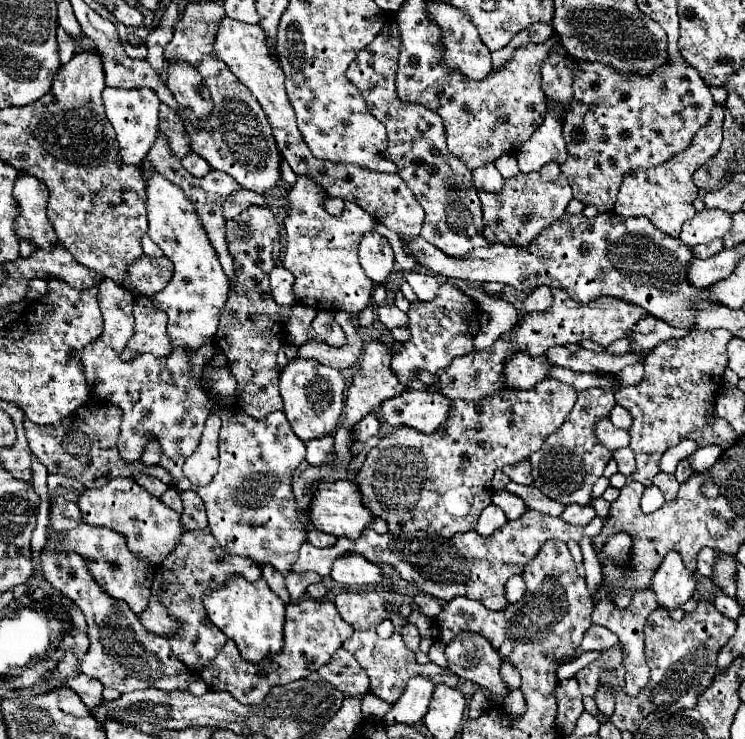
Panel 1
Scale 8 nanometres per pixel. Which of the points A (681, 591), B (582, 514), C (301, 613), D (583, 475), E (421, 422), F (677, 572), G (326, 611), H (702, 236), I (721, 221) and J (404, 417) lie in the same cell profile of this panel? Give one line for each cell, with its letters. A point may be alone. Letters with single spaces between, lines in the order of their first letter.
A F
B
C G
D
E J
H I

